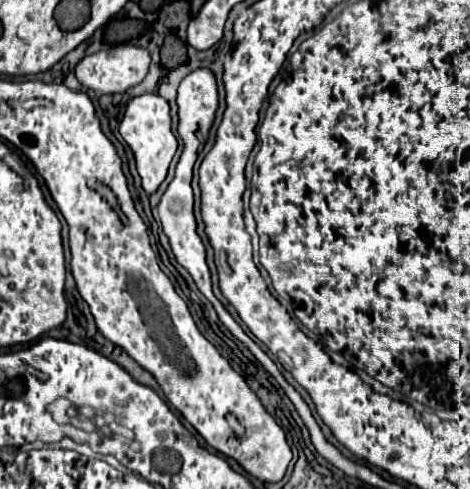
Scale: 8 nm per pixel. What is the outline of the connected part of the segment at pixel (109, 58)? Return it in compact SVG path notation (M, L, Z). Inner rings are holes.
M118 45L108 51L98 51L94 55L84 57L76 65L76 79L80 81L82 87L92 89L96 95L114 95L114 93L124 93L126 89L138 85L150 67L150 53L142 47L134 45Z

